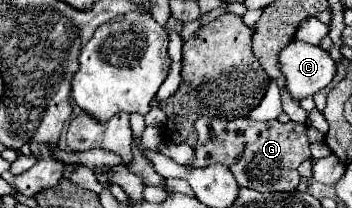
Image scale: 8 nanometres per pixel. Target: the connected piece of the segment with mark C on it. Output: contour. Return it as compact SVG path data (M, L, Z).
M292 40L280 52L280 70L286 76L286 90L294 100L314 96L336 76L336 62L330 52L300 40Z

